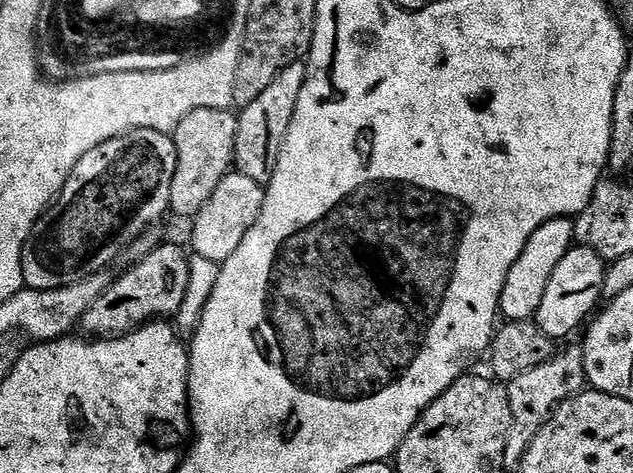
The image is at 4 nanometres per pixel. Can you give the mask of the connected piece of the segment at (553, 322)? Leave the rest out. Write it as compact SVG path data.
M572 245L571 251L561 256L561 264L557 264L553 276L549 276L545 296L542 297L541 306L537 308L533 319L535 325L552 340L569 337L579 325L584 325L583 317L587 313L590 315L596 309L595 304L598 301L600 303L604 273L605 263L602 258L598 258L584 246Z

